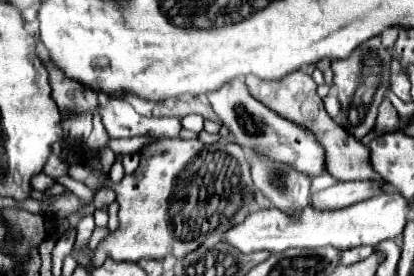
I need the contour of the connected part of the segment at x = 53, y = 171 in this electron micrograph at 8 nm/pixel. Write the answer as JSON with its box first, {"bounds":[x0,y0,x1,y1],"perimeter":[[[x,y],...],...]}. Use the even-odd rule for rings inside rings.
{"bounds":[43,155,67,177],"perimeter":[[[51,155],[43,167],[43,173],[49,175],[49,177],[61,177],[61,175],[67,175],[67,163],[57,157],[57,155]]]}

